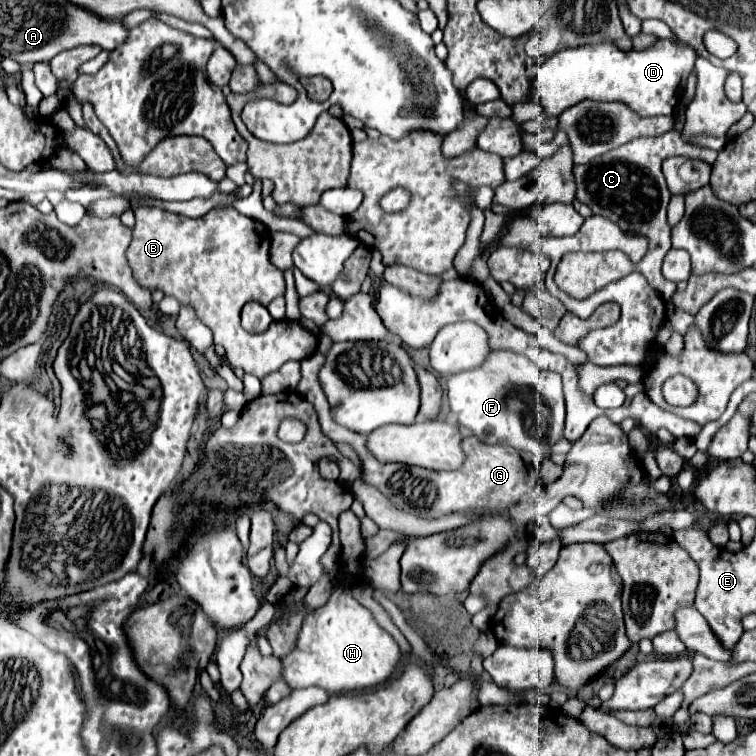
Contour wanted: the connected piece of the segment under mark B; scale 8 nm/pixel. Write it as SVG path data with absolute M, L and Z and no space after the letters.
M157 207L133 208L135 225L132 243L128 247L128 259L134 267L140 285L150 291L162 289L164 295L176 297L180 303L188 303L196 309L196 315L212 329L214 343L226 349L230 367L242 367L246 373L262 379L268 373L280 369L290 359L304 359L318 347L318 337L304 327L302 333L260 333L252 335L240 325L240 309L248 301L268 303L278 295L284 295L284 277L278 267L270 263L270 235L266 225L241 214L233 207L212 209L204 217L193 219L172 214Z

